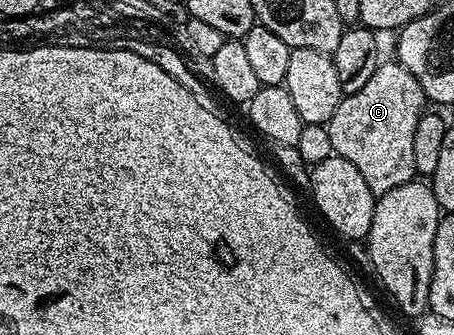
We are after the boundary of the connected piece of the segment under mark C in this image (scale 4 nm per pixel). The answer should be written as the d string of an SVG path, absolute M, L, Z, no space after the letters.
M398 60L380 61L373 76L370 77L356 94L348 94L337 104L337 112L325 124L329 132L329 140L333 140L333 148L338 157L349 160L357 172L365 179L365 184L377 196L385 192L393 192L393 188L401 188L401 184L412 181L416 177L413 164L413 131L417 129L417 120L425 113L428 105L421 84Z

